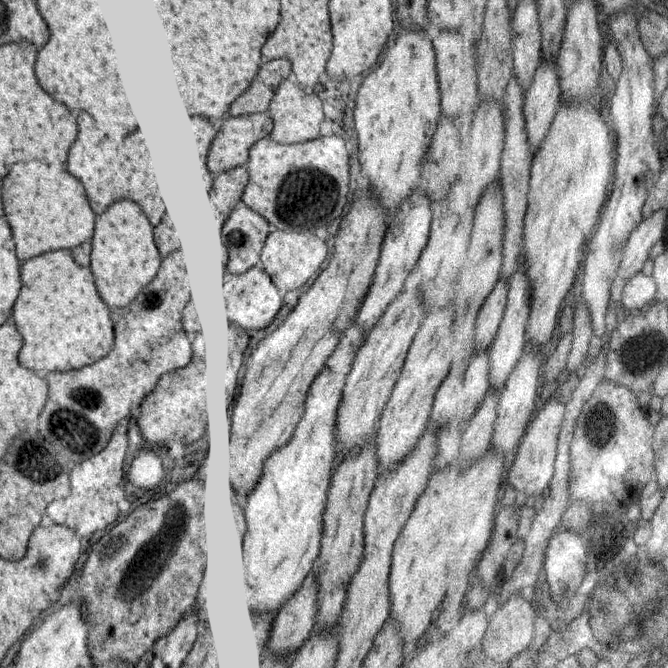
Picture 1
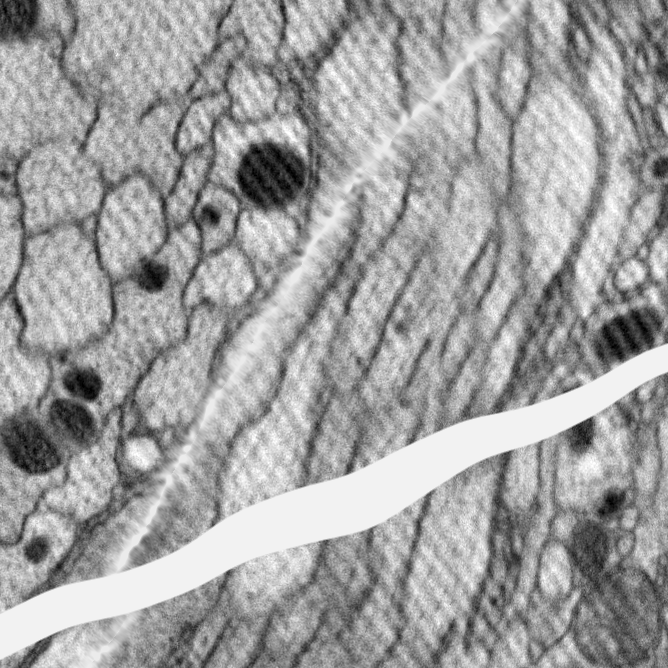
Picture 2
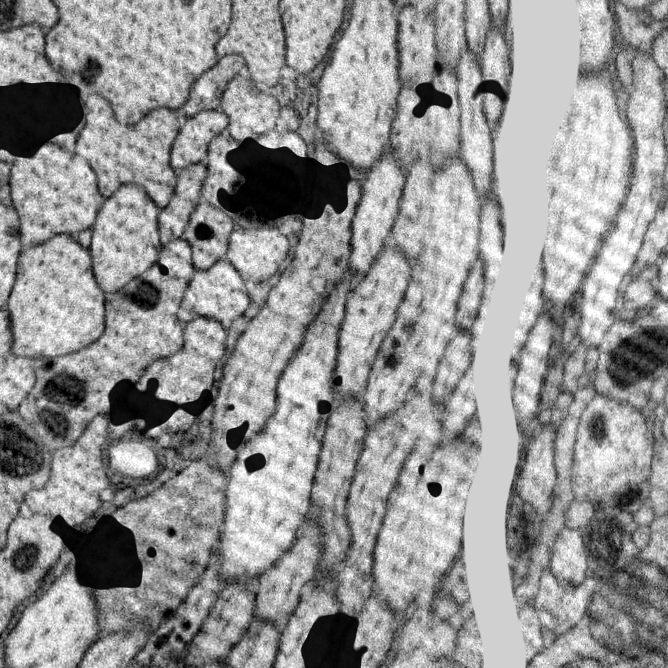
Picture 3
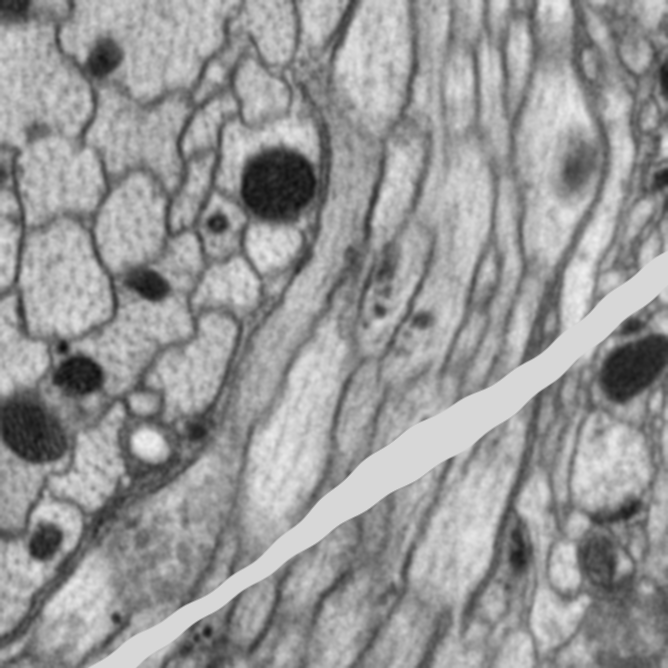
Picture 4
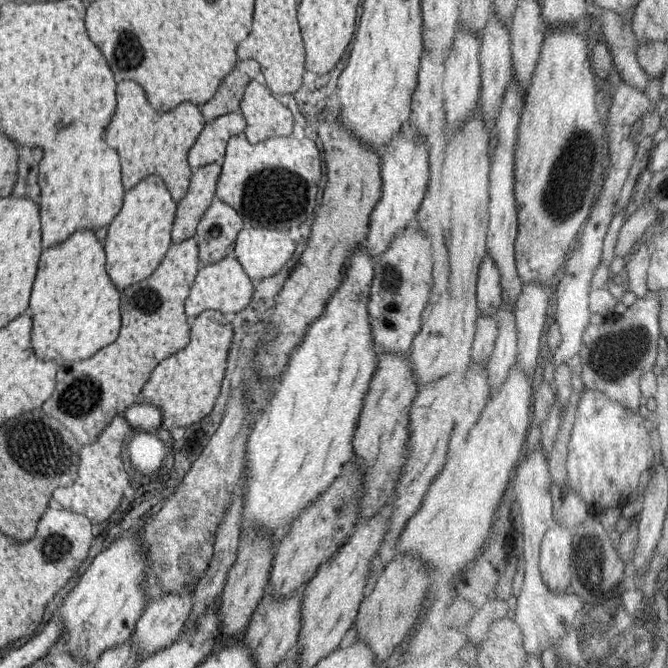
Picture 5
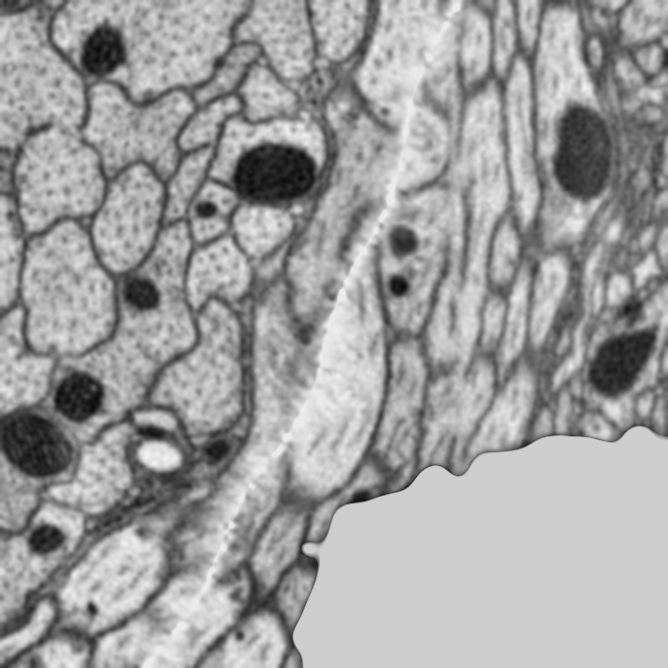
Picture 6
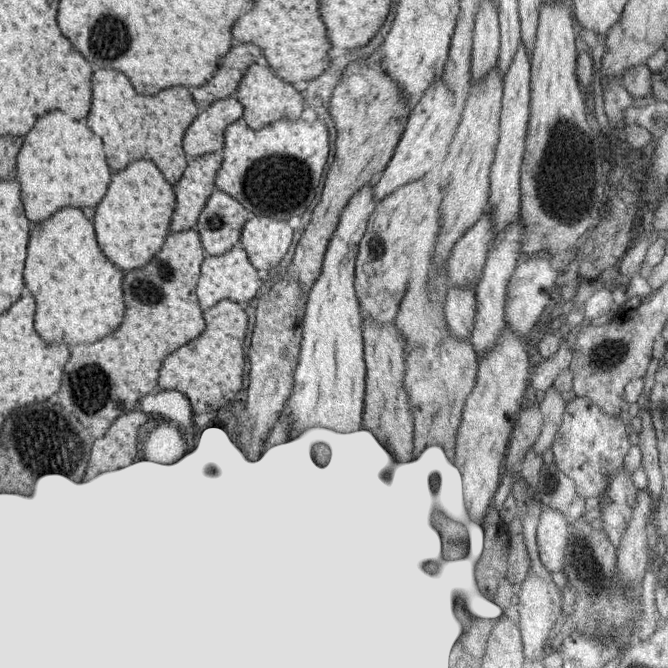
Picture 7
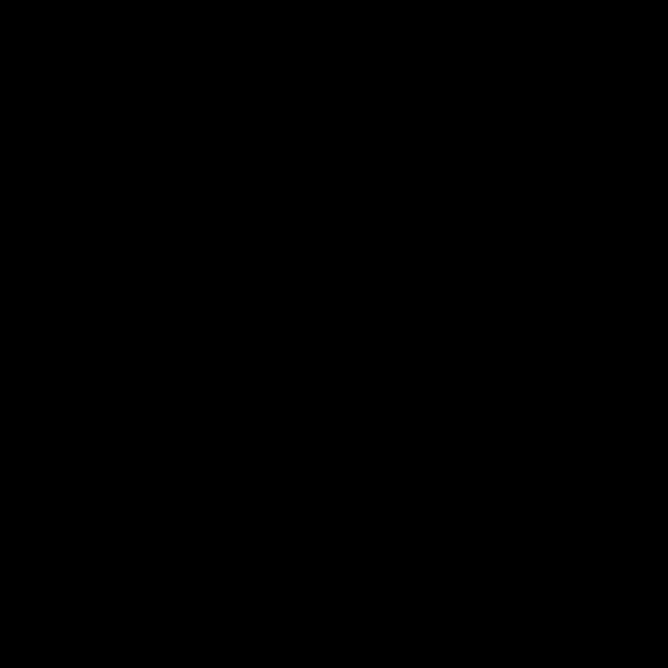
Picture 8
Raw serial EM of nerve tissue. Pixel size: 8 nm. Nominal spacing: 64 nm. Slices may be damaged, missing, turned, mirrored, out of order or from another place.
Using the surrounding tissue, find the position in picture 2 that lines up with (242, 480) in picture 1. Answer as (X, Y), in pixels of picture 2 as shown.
(214, 460)

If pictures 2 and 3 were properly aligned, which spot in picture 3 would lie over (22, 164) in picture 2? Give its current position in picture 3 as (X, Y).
(14, 174)

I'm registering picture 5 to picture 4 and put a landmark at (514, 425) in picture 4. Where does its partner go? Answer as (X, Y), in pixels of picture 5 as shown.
(514, 402)

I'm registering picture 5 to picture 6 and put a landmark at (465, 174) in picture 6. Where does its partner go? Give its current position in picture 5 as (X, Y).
(447, 199)

